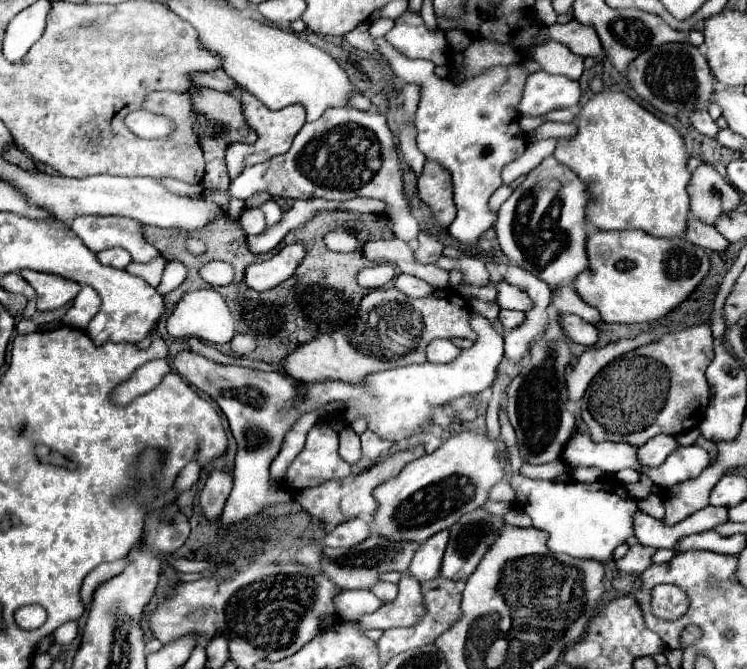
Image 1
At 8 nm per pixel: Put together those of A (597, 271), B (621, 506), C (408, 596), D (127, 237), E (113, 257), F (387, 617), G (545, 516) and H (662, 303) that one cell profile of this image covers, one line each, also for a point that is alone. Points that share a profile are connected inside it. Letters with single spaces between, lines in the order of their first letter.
A H
B G
C F
D
E

